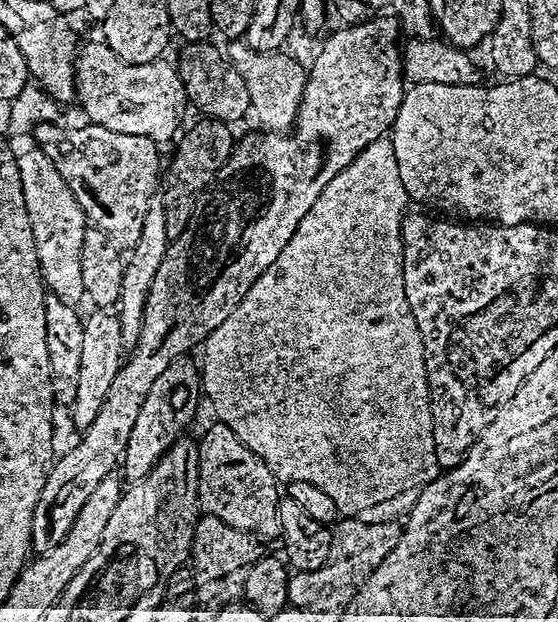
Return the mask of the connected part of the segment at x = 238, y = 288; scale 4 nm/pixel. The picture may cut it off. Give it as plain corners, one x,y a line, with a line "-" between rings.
373,16
367,22
363,22
357,26
341,25
339,27
340,30
334,31
321,44
320,51
317,52
312,66
310,62
310,65
307,67
308,79
304,85
300,107
296,113
296,120
291,127
290,133
259,132
260,134
246,135
241,142
239,139
233,145
226,164
222,164
222,168
216,174
216,177
200,191
198,197
193,201
184,231
181,234
175,235
169,241
166,256
162,256
162,264
159,265
158,272
154,275
154,282
150,284
150,292
146,296
146,308
142,316
142,328
138,332
138,340
136,341
136,345
131,347
130,353
125,357
124,361
120,363
118,376
114,376
114,380
110,384
110,389
106,392
106,400
102,400
102,408
98,408
98,416
94,416
94,420
82,431
79,435
80,439
61,458
59,455
51,463
48,478
44,481
44,487
38,496
38,504
34,508
34,516
32,517
31,549
36,554
44,554
50,548
54,548
54,544
61,542
66,536
66,532
70,530
70,524
74,524
74,516
78,516
78,511
82,508
82,504
86,504
86,499
90,496
90,492
94,492
95,486
101,480
106,480
106,476
113,473
121,465
124,457
124,449
130,440
130,432
134,428
134,423
138,420
138,412
142,409
142,404
146,401
146,396
150,393
150,384
154,384
154,380
158,380
158,375
165,368
170,368
170,364
174,360
178,360
181,356
191,355
193,353
191,350
195,346
196,349
203,347
204,341
210,336
210,332
214,332
214,328
218,328
218,324
223,324
230,316
230,312
234,312
234,308
238,308
238,304
242,304
242,300
246,296
246,292
250,292
254,280
258,280
258,276
262,276
262,272
266,272
266,268
270,268
270,264
274,264
274,260
278,260
278,256
282,256
282,248
286,248
286,244
290,244
290,236
294,236
298,224
302,224
302,216
306,216
306,212
310,212
310,208
314,208
314,200
318,200
318,196
322,196
322,188
326,188
326,184
330,184
330,180
334,180
334,176
338,176
338,172
342,172
348,167
362,151
370,148
370,144
374,144
391,131
394,120
398,116
398,108
402,104
406,89
406,79
404,69
402,68
402,60
400,59
402,53
402,31
395,17
380,17

